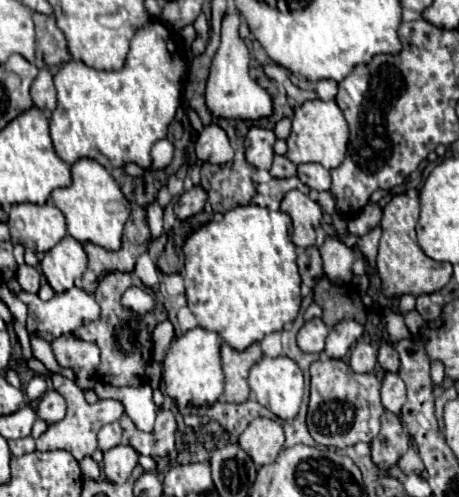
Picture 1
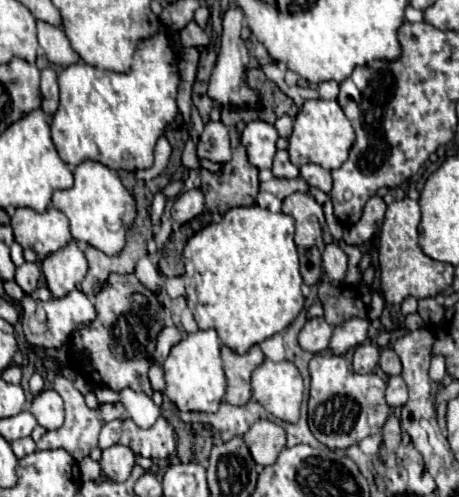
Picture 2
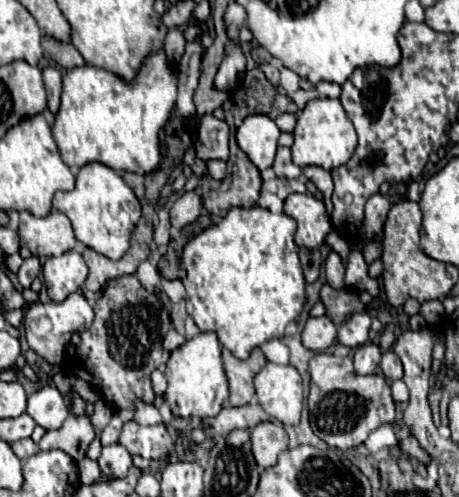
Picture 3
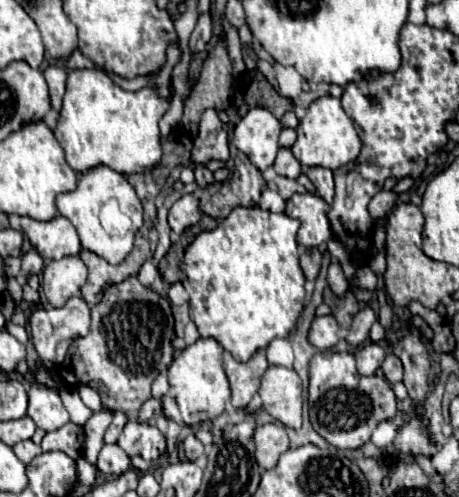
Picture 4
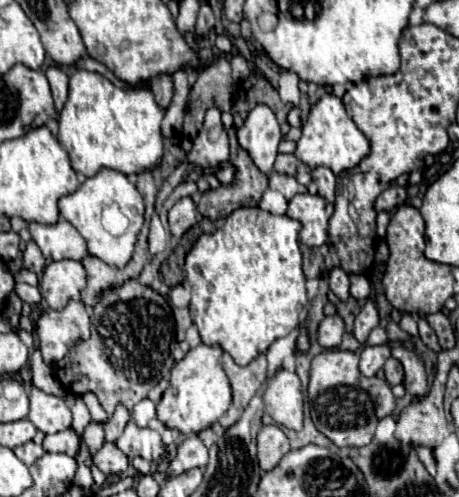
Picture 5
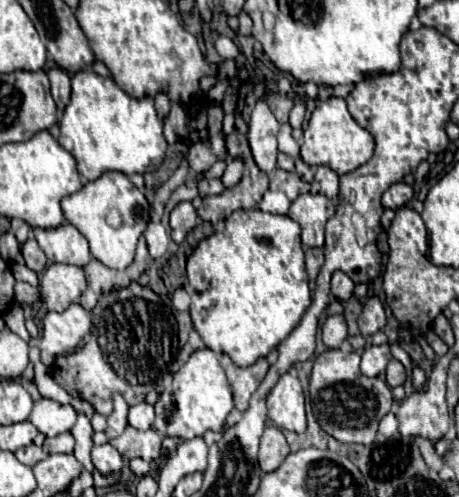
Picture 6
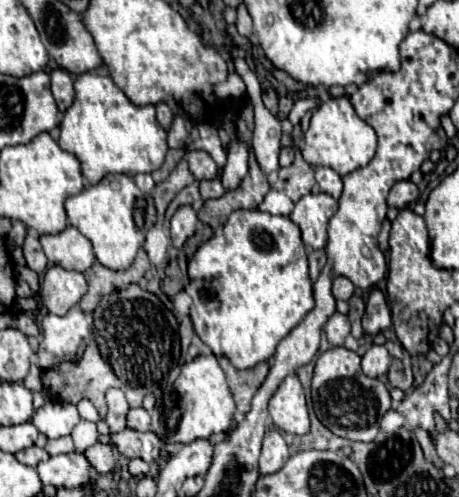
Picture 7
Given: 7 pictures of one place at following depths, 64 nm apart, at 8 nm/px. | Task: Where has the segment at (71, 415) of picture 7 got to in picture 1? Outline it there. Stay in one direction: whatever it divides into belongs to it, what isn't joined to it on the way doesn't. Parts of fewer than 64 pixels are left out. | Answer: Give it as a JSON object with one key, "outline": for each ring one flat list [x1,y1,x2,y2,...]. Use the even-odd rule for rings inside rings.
{"outline":[[50,390,46,392,40,400,38,400,38,406,36,406,36,414,48,422,48,424,54,424,54,422,60,422,66,414,66,402,64,398,56,392,56,390]]}

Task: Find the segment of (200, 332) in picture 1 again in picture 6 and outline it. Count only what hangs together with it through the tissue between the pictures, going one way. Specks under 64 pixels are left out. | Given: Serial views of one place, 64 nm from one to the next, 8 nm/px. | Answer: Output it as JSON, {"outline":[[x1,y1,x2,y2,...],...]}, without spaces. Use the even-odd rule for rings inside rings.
{"outline":[[210,348,192,352,188,362,178,372,174,372,172,386,160,394,154,408,156,408,154,430,158,430,164,436,178,436,190,440,202,436,206,430,214,432,222,430,228,412,234,408,234,402,230,384,216,354]]}

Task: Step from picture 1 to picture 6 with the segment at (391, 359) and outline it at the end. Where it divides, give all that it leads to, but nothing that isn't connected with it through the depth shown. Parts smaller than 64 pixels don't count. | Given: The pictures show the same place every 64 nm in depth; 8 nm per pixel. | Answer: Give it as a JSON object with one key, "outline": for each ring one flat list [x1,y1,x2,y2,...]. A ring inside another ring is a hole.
{"outline":[[390,360,388,368,386,368,386,382,394,388,394,386,402,386,408,380,408,372,406,368,398,362,398,360]]}

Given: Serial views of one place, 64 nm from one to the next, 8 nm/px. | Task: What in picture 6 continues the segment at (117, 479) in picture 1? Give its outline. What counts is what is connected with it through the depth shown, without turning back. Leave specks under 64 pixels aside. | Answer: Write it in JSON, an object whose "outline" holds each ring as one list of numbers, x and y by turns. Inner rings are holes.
{"outline":[[112,444,94,446,92,448,92,462,94,462,96,470,100,470,102,474,120,472,124,468,124,458]]}

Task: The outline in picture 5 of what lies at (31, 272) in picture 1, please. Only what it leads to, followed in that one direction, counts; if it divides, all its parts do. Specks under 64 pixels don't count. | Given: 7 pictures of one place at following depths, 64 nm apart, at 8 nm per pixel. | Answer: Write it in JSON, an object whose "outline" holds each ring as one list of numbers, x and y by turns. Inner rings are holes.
{"outline":[[28,242,26,244,26,250,24,250,24,262,22,262,22,268,30,270,30,272,36,272,38,276,42,274,46,266,46,260,40,252,40,248,36,248,36,242]]}

